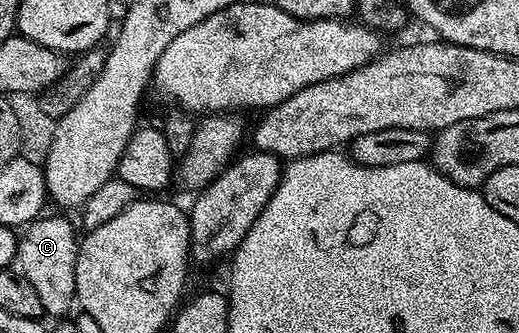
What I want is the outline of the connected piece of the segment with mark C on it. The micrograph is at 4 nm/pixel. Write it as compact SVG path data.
M50 213L44 214L42 217L33 220L32 223L27 224L26 227L22 228L21 234L19 235L19 258L17 260L18 270L23 272L23 276L33 284L33 290L37 292L37 297L41 301L41 305L43 306L44 312L48 316L50 315L59 315L55 317L63 317L67 310L72 306L73 308L76 306L77 300L75 297L75 270L77 269L77 257L79 256L79 244L80 240L75 239L75 227L70 223L67 219L62 219L59 215L50 215Z

